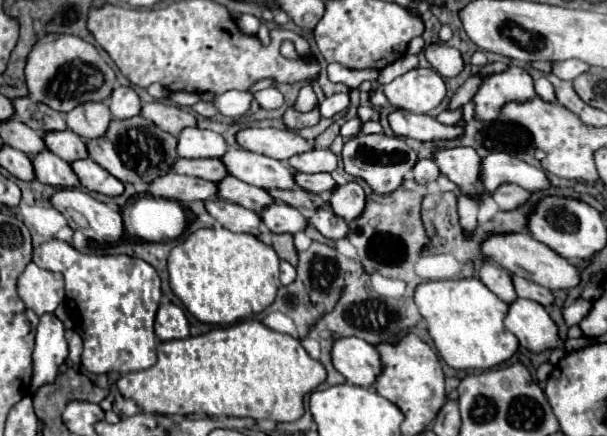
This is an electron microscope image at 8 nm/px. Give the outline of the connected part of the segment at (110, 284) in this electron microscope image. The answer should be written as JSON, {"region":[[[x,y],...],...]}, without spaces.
{"region":[[[52,239],[42,243],[38,249],[34,249],[34,257],[32,261],[38,267],[46,267],[48,271],[60,271],[64,275],[65,286],[65,304],[70,311],[71,318],[74,321],[74,330],[84,339],[84,351],[82,351],[82,365],[88,373],[130,373],[130,371],[140,371],[140,369],[148,369],[156,363],[156,335],[154,335],[154,319],[156,319],[156,311],[158,311],[158,303],[160,303],[160,277],[156,273],[156,269],[152,265],[148,265],[142,259],[130,257],[130,255],[88,255],[70,247],[64,241]]]}

